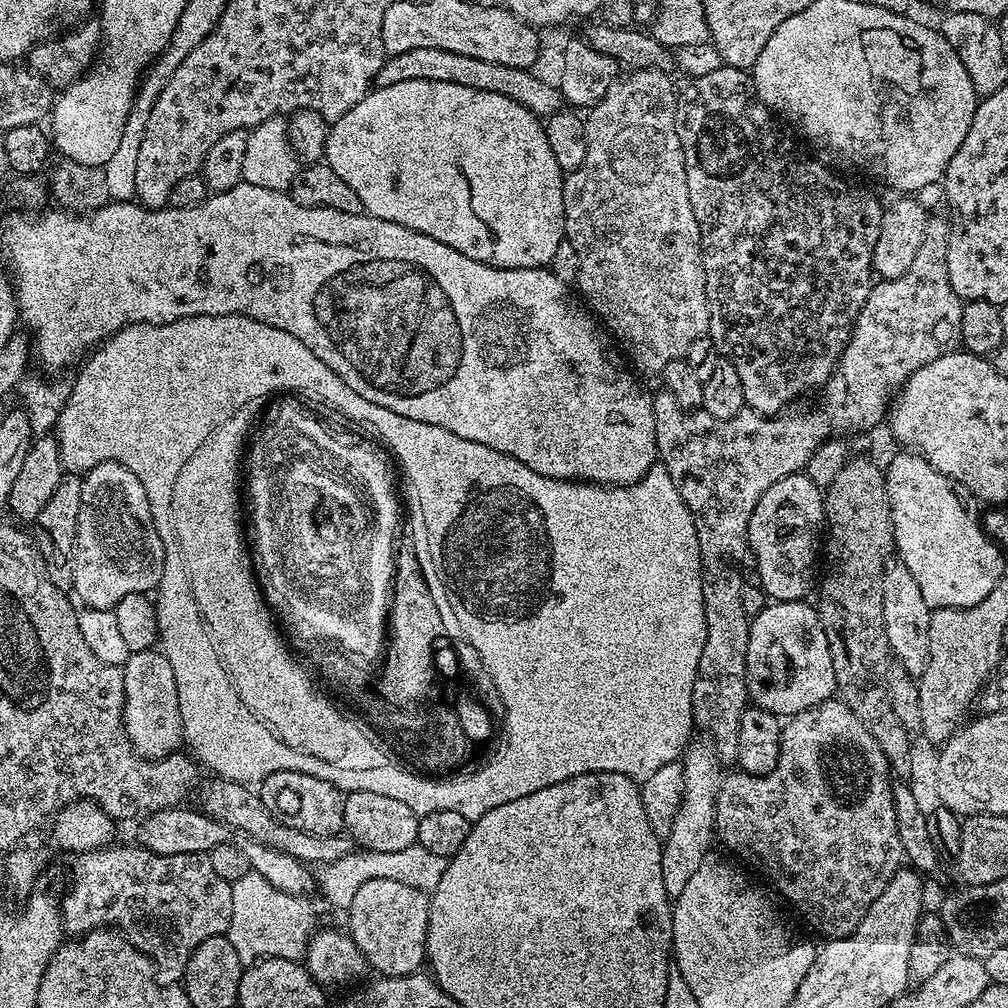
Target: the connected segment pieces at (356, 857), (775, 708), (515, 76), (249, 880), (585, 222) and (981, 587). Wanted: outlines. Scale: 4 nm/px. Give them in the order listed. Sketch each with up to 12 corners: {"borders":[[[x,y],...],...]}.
{"borders":[[[420,844],[391,854],[353,850],[315,873],[318,892],[346,910],[374,878],[431,894],[449,857]],[[820,613],[751,617],[748,698],[781,718],[833,699]],[[431,47],[385,59],[375,87],[458,82],[535,116],[562,108],[535,71]],[[251,870],[232,884],[226,935],[245,966],[301,961],[309,899]],[[625,71],[564,177],[575,287],[637,373],[709,331],[677,85]],[[915,450],[886,464],[895,551],[926,606],[1006,568],[971,490]]]}

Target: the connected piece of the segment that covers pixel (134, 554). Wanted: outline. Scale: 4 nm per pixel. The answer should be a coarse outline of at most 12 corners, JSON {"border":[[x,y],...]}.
{"border":[[118,462],[82,480],[75,599],[151,593],[164,543]]}

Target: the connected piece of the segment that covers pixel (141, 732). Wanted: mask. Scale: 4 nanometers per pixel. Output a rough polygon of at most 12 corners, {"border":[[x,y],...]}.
{"border":[[133,652],[122,671],[124,729],[148,760],[185,739],[174,669]]}

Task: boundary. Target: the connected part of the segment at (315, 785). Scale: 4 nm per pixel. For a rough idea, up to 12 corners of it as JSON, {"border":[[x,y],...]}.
{"border":[[280,770],[258,791],[282,826],[341,835],[345,793]]}

